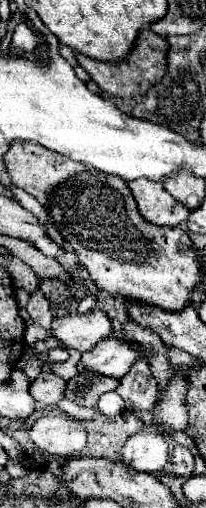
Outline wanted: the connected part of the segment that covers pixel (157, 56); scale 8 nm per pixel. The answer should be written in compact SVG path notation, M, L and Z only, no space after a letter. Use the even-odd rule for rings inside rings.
M142 29L136 41L134 51L130 53L130 57L126 61L120 63L102 63L102 61L94 61L90 57L82 57L78 55L78 63L90 73L90 77L100 85L102 91L112 93L116 97L124 97L124 99L134 99L134 97L142 97L146 95L168 71L168 41L156 33L152 33L150 29Z

